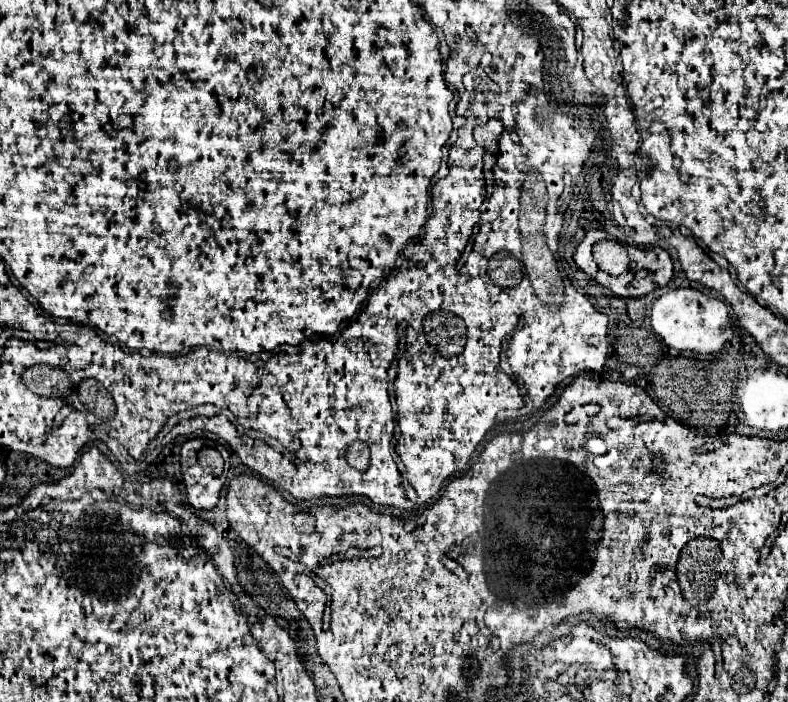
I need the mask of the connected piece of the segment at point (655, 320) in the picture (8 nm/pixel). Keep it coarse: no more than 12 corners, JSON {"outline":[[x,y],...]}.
{"outline":[[696,288],[652,304],[668,348],[720,352],[732,336],[726,304]]}

